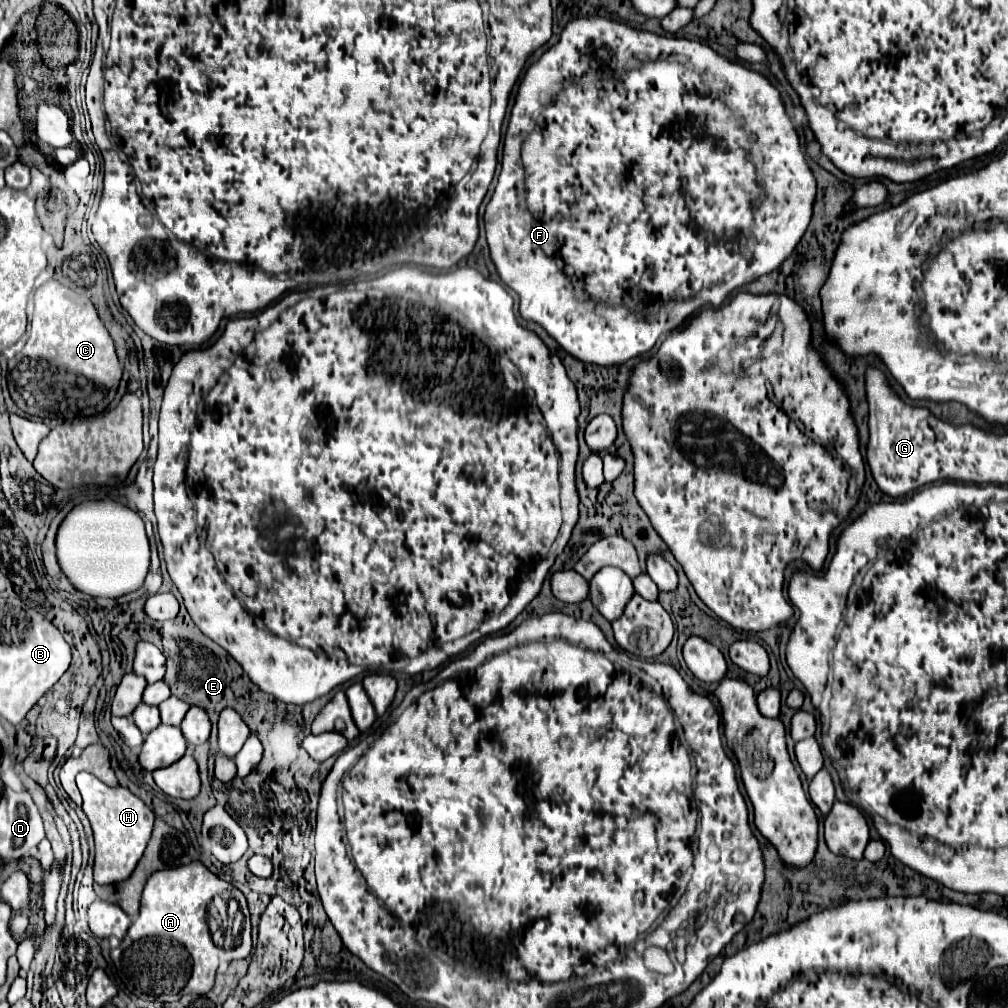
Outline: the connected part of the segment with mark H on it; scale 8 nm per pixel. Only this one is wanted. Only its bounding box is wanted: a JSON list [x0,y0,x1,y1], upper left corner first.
[77,772,155,884]

